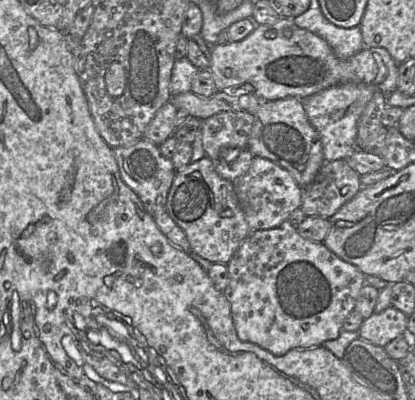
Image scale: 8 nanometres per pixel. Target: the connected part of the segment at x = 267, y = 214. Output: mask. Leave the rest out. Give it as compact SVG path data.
M255 156L249 170L233 180L232 184L252 231L280 226L302 204L302 188L292 174L277 163L263 157Z

